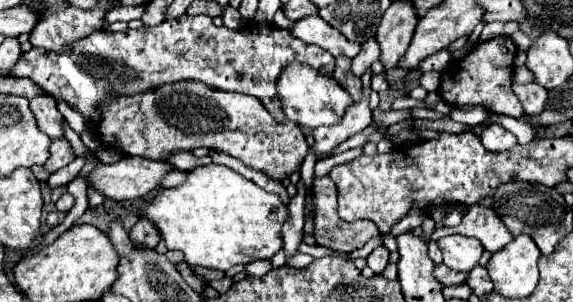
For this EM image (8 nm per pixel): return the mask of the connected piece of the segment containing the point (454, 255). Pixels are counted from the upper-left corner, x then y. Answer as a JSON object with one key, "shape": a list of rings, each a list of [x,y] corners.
{"shape":[[[464,235],[442,237],[440,249],[444,255],[444,265],[458,273],[472,271],[484,253],[484,245],[480,245],[480,241]]]}

